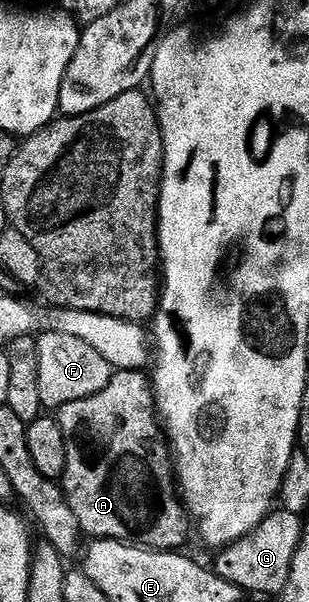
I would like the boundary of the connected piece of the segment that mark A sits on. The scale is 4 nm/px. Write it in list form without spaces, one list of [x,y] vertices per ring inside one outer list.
[[[115,371],[109,385],[101,389],[101,393],[93,393],[93,397],[81,401],[69,401],[69,405],[58,408],[57,418],[61,429],[65,433],[67,442],[67,460],[65,473],[61,480],[63,495],[67,499],[69,509],[73,509],[73,517],[79,522],[79,530],[84,536],[92,540],[119,539],[122,543],[133,543],[144,549],[151,548],[156,551],[173,551],[183,549],[187,543],[187,527],[189,531],[189,516],[173,486],[173,456],[167,441],[164,428],[161,426],[160,416],[155,406],[155,389],[150,378],[146,379],[143,371]]]

